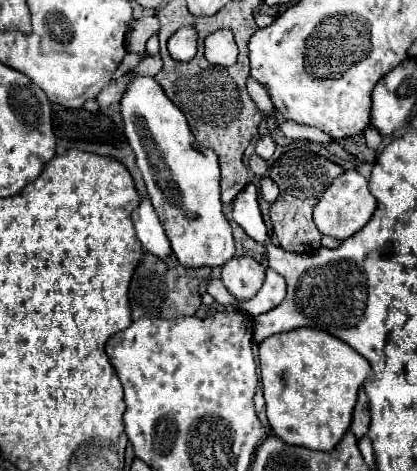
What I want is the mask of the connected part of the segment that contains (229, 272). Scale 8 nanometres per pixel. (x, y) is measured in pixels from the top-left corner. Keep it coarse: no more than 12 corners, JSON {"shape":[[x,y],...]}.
{"shape":[[249,255],[221,267],[221,281],[237,301],[263,285],[265,269]]}

